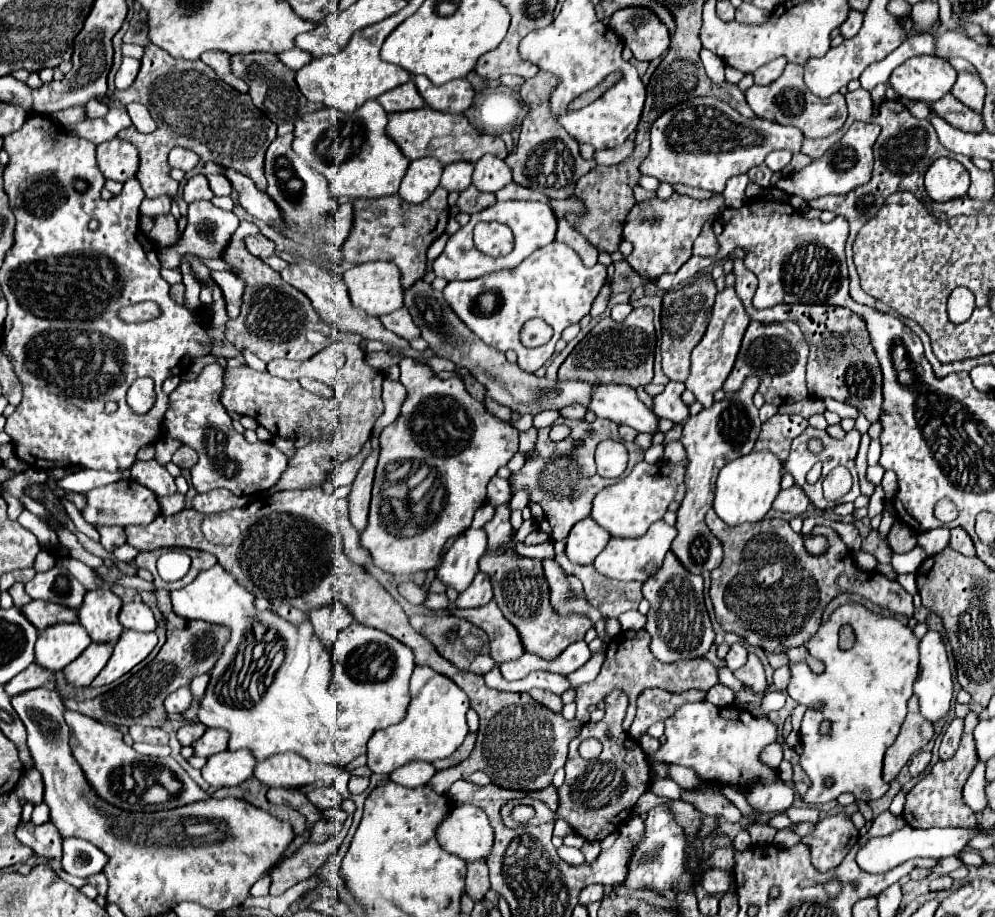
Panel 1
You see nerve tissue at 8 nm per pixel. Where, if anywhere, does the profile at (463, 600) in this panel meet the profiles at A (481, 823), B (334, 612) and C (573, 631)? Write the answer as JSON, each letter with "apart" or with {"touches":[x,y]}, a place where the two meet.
{"A":"apart","B":"apart","C":{"touches":[490,582]}}

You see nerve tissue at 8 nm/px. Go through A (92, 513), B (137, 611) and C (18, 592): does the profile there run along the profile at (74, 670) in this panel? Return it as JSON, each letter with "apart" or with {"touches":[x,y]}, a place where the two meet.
{"A":"apart","B":"apart","C":"apart"}

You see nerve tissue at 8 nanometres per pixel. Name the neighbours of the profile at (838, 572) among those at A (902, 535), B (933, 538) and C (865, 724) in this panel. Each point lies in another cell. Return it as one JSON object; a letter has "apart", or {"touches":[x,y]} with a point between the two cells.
{"A":"apart","B":"apart","C":{"touches":[814,634]}}

